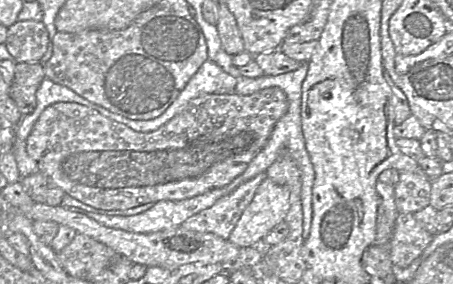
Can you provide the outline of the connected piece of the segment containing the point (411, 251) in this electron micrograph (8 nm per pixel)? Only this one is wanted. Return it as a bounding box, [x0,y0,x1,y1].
[389,214,433,268]

